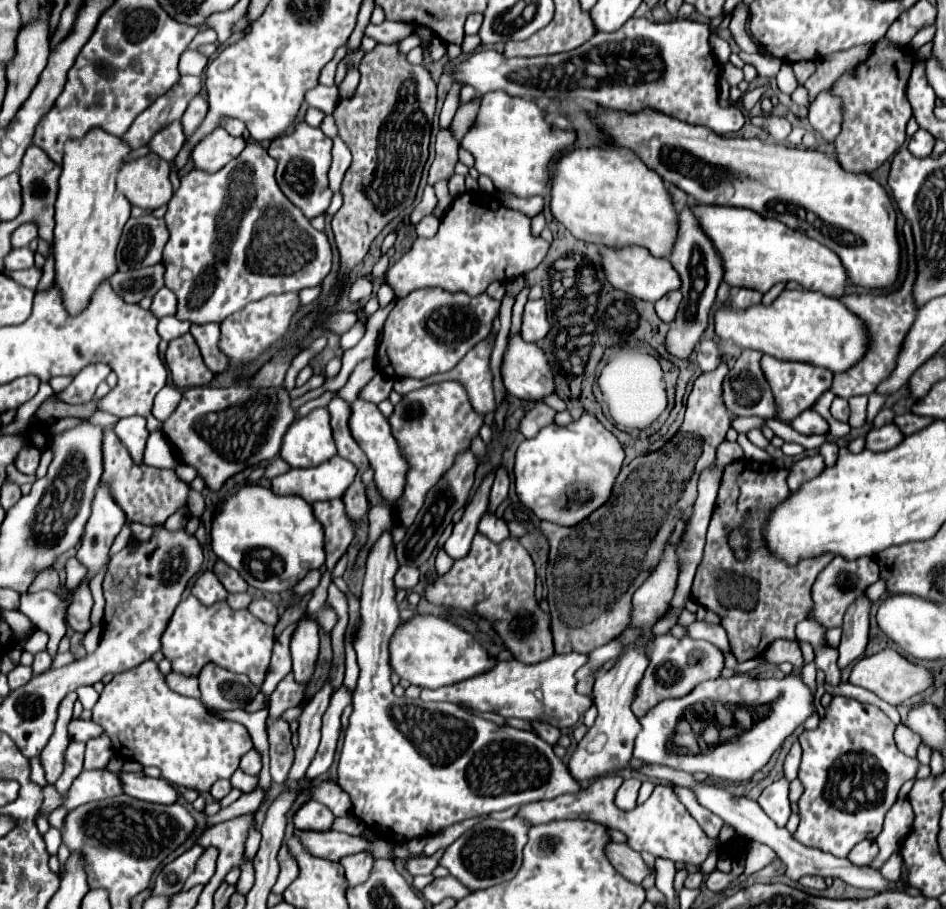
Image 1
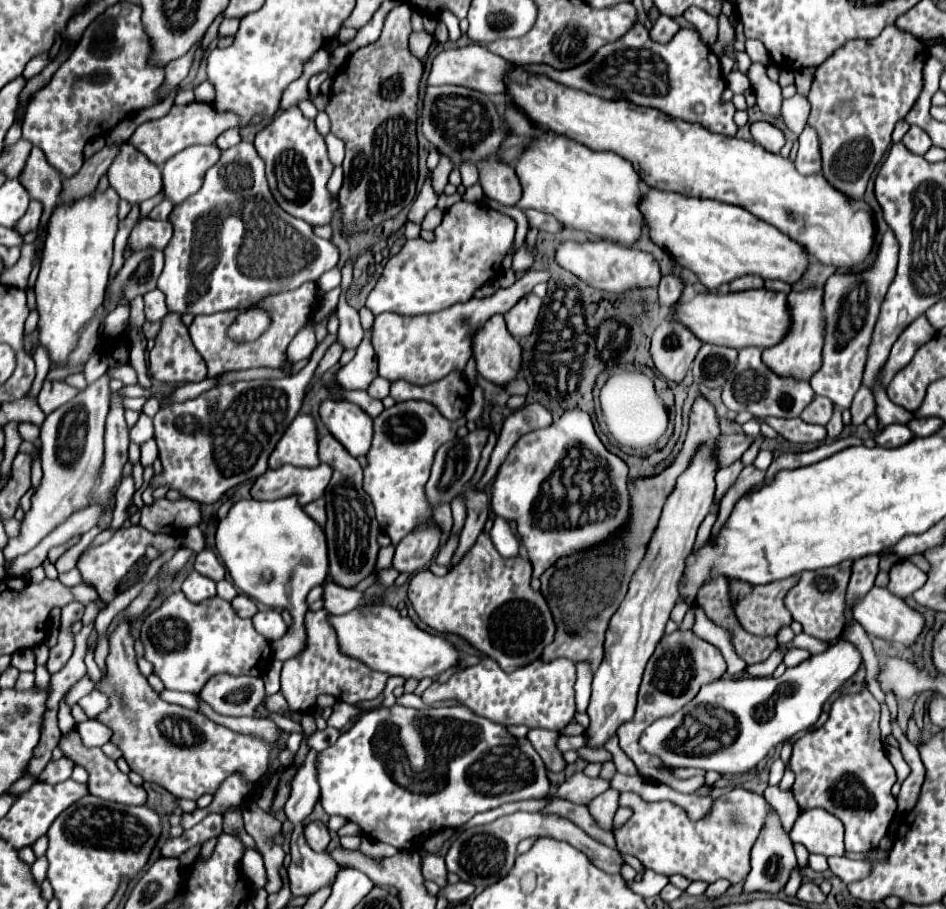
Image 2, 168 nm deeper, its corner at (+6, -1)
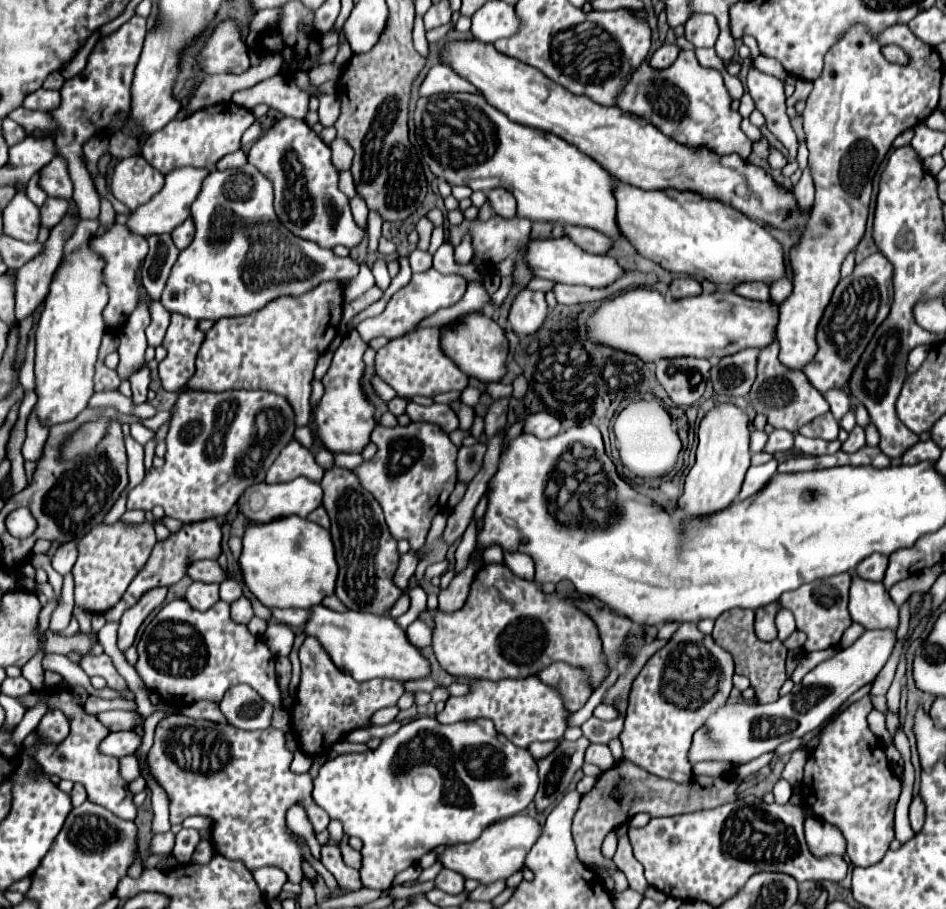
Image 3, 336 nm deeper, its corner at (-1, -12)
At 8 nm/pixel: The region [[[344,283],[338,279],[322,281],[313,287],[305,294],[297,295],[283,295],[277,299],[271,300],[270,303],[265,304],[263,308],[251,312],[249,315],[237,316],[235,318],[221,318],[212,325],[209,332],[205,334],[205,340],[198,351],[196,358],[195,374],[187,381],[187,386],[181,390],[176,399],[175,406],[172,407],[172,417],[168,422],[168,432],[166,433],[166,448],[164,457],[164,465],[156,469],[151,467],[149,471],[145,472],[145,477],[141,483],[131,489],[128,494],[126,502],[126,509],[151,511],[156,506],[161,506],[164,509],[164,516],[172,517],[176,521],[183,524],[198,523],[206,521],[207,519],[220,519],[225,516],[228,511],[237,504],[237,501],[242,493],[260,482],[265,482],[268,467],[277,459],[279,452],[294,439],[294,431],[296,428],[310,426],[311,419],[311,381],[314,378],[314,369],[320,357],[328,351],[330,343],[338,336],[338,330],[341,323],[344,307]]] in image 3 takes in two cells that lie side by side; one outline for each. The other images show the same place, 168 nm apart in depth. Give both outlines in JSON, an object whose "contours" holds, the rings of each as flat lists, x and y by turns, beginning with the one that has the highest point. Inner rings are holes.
{"contours":[[[338,279,322,281,305,294,277,297,249,315,219,319,205,334,197,354,195,374,187,381,186,388,211,392,229,389,272,391,282,395,291,405,296,428,310,426,311,381,318,360,338,336,344,307,344,283]],[[185,388,178,394,164,439,167,445,164,465,158,469,151,467,145,472,141,483,128,494,126,509,142,509,145,512,161,506,164,516,172,517,183,524,220,519,237,504,247,487,265,482,268,467,271,467,279,452,294,439,294,411,287,399,272,391,229,389,211,392]]]}

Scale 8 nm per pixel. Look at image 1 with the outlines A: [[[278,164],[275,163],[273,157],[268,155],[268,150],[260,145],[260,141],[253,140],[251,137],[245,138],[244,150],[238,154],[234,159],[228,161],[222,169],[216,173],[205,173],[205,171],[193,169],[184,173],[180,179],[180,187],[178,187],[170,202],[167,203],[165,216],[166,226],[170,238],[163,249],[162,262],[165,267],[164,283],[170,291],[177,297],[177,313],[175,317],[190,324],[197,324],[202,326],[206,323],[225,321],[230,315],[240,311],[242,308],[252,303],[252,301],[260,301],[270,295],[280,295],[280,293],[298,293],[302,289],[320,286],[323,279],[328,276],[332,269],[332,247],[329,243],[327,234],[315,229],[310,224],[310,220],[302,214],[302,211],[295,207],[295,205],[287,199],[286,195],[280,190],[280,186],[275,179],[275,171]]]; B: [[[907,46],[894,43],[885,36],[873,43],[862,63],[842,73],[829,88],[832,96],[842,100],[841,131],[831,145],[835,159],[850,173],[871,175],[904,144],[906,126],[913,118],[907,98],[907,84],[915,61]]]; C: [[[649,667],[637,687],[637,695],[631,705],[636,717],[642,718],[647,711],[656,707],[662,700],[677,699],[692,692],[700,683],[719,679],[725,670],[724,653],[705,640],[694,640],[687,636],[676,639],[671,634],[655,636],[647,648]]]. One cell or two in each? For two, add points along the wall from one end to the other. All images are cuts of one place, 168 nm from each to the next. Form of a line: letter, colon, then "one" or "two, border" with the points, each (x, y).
A: one
B: one
C: one

